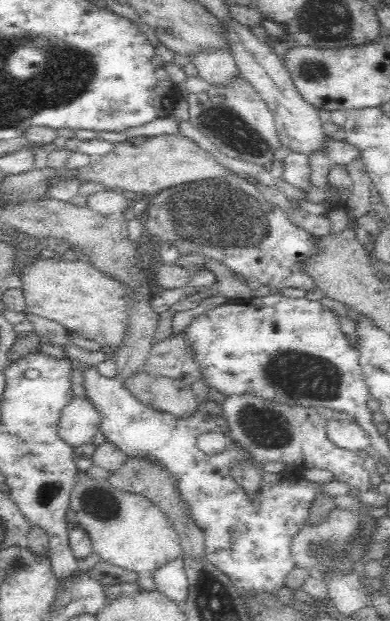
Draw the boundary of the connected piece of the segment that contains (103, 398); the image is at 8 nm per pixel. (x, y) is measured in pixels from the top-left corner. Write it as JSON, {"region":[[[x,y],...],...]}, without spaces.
{"region":[[[84,364],[81,366],[81,374],[83,376],[83,388],[85,388],[85,398],[88,399],[100,414],[100,430],[109,440],[123,451],[127,456],[145,456],[153,457],[153,459],[161,459],[171,473],[177,477],[179,489],[185,495],[185,499],[189,501],[193,517],[197,519],[197,525],[205,534],[204,552],[209,558],[211,564],[219,567],[237,587],[239,594],[256,592],[275,593],[280,587],[284,586],[285,577],[295,568],[294,562],[290,558],[290,542],[293,536],[301,530],[301,525],[305,522],[307,515],[310,515],[310,508],[316,494],[319,491],[325,491],[331,496],[349,494],[350,487],[333,479],[325,484],[316,484],[308,479],[293,479],[290,472],[286,470],[279,473],[262,474],[261,496],[255,500],[248,500],[244,495],[241,485],[235,481],[235,477],[231,476],[231,470],[237,464],[254,464],[253,455],[239,445],[237,441],[233,441],[229,446],[219,454],[209,455],[203,452],[197,446],[197,435],[206,432],[220,432],[229,434],[229,425],[223,416],[205,415],[204,411],[198,411],[191,418],[175,418],[170,414],[159,412],[147,405],[143,405],[137,401],[133,394],[124,386],[123,380],[117,377],[107,378],[101,376],[97,365]]]}

